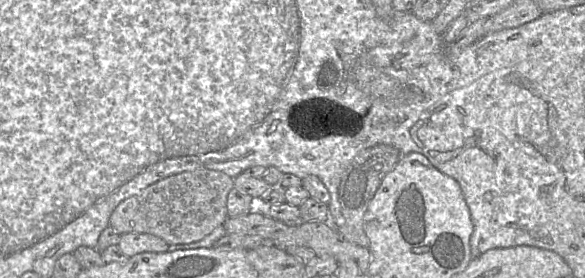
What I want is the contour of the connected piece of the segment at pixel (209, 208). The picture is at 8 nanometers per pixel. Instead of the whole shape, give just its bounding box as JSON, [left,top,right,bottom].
[109,170,234,244]

